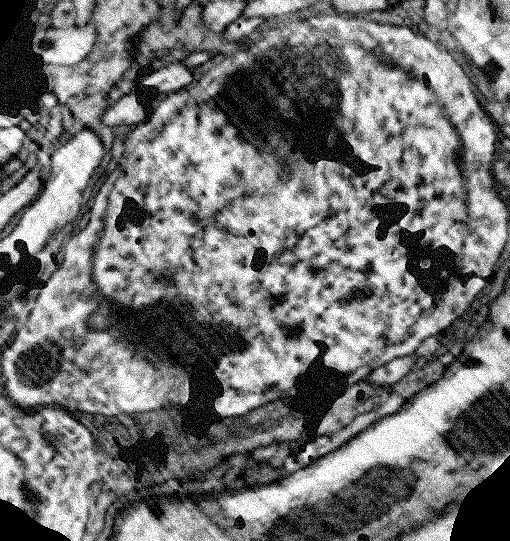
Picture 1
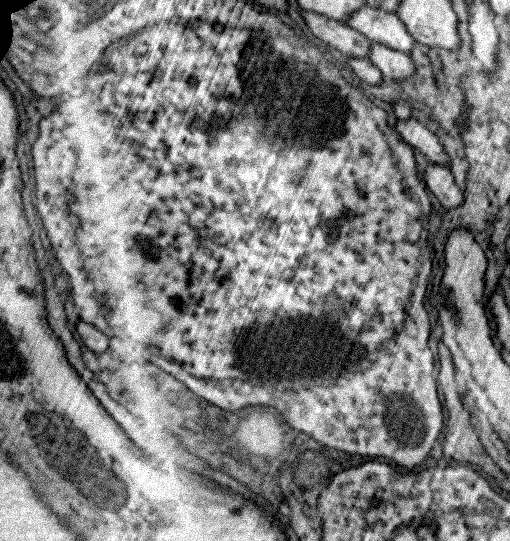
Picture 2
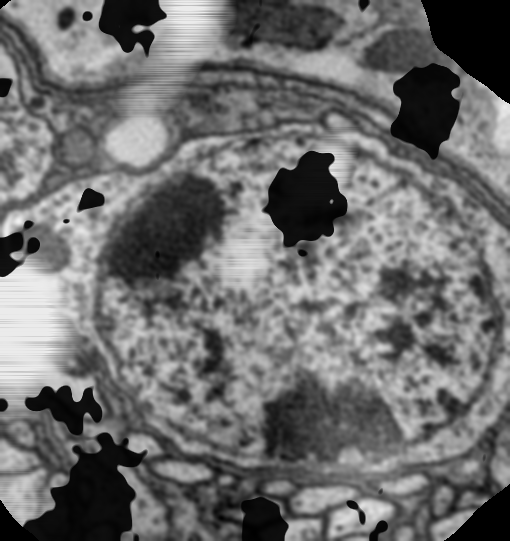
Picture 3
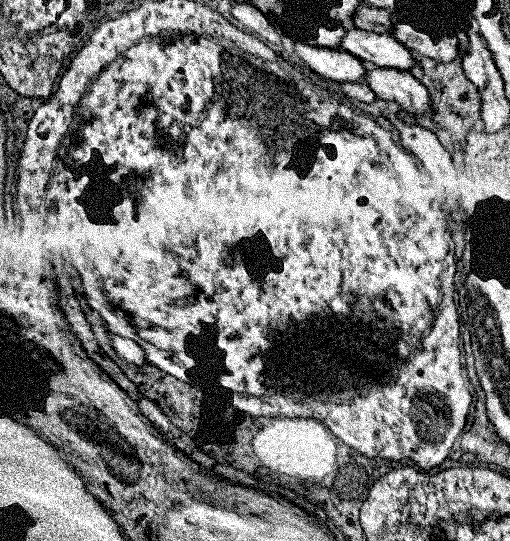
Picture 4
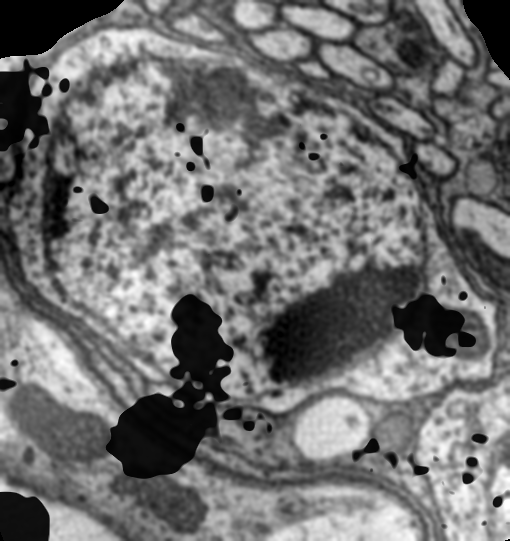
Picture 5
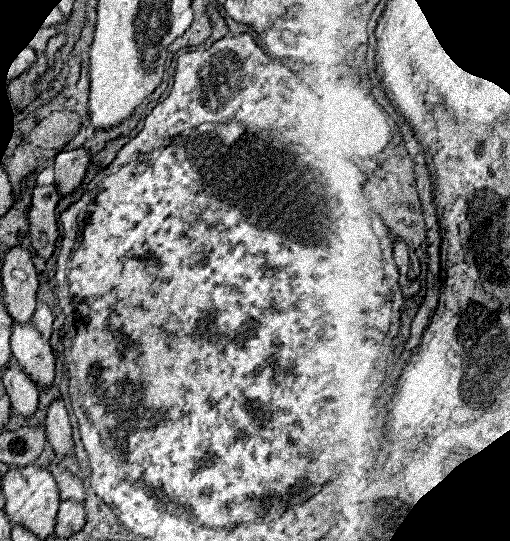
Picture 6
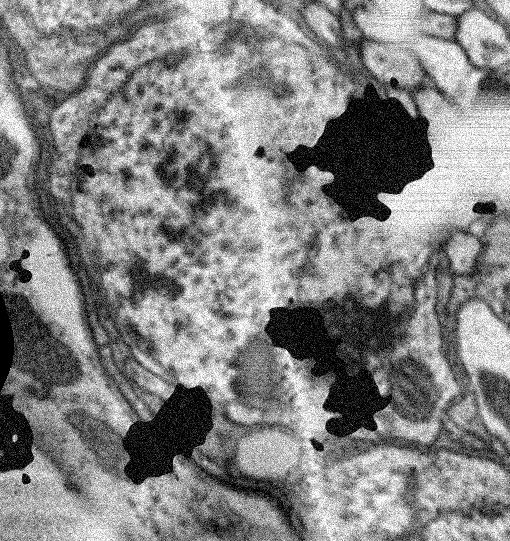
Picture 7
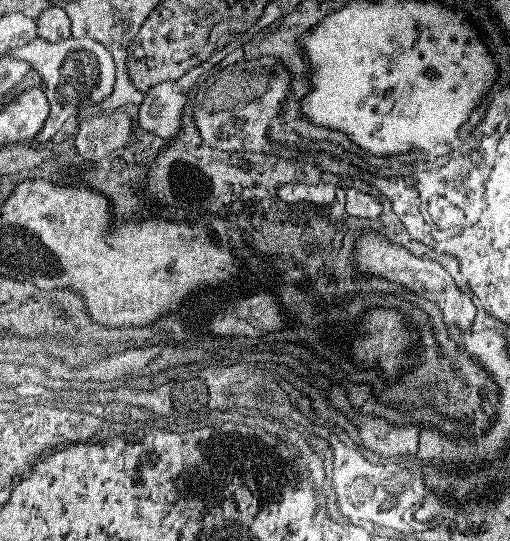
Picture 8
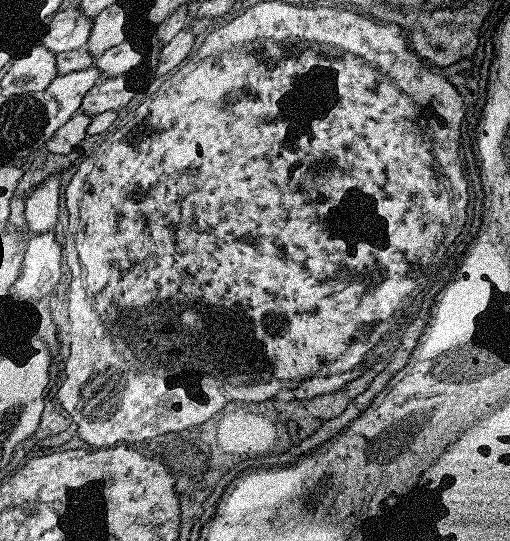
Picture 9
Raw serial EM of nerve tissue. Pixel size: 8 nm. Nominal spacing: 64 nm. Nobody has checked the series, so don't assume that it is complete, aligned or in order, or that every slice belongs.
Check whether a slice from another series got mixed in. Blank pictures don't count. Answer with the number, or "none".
8

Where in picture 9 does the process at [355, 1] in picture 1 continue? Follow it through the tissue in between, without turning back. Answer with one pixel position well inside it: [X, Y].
[178, 48]

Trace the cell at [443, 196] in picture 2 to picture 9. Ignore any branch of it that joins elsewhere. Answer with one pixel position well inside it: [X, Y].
[40, 267]

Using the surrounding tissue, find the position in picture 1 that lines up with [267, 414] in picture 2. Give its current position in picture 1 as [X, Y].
[171, 405]

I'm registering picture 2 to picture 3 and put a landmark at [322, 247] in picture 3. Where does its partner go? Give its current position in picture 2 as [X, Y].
[186, 234]

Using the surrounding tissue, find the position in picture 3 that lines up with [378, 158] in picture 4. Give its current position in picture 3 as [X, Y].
[206, 439]

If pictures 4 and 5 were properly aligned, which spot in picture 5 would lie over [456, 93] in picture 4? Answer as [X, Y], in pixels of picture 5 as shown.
[394, 53]

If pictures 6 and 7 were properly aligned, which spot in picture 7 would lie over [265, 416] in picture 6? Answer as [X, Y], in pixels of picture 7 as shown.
[161, 180]

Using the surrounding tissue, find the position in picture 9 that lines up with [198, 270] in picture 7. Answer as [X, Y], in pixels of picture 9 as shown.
[306, 255]

